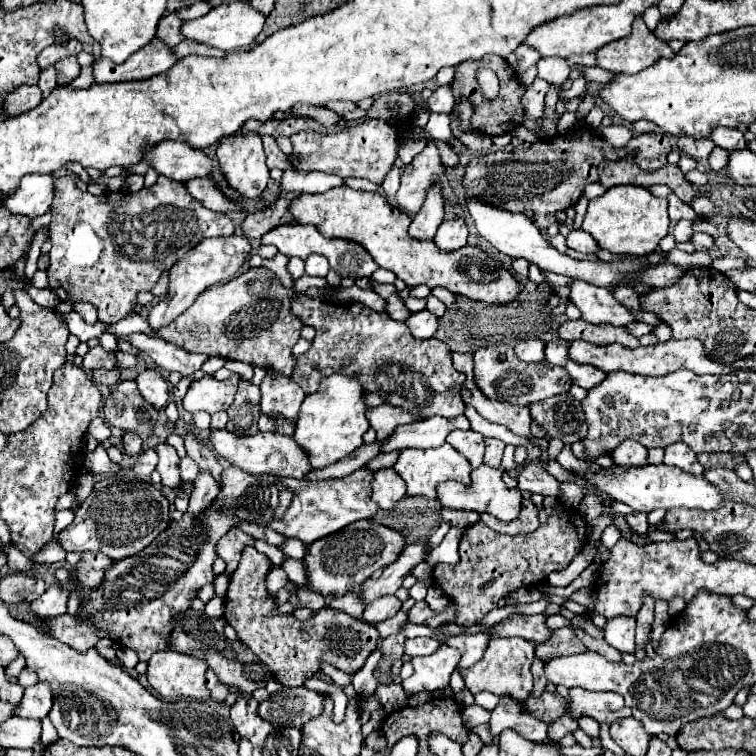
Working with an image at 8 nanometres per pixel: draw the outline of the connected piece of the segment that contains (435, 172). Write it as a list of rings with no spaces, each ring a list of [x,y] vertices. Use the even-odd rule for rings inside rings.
[[[428,142],[401,174],[400,187],[395,195],[401,211],[415,215],[421,209],[428,189],[438,182],[443,185],[443,197],[451,199],[453,191],[445,177],[438,148],[434,142]]]

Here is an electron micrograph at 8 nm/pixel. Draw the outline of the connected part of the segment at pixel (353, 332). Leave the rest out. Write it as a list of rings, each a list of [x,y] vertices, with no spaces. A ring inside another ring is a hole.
[[[297,295],[293,313],[317,331],[311,349],[297,357],[291,375],[305,393],[317,391],[327,375],[343,373],[355,375],[367,391],[379,393],[389,405],[413,411],[419,419],[463,413],[465,403],[459,391],[465,375],[453,367],[451,351],[439,339],[415,339],[405,323],[393,321],[387,313],[377,313],[363,303],[343,305]]]

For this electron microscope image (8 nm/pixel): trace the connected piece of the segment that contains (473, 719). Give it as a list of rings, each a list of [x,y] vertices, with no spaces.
[[[471,705],[471,707],[463,709],[463,723],[467,729],[473,729],[473,727],[487,723],[487,721],[489,721],[489,711],[485,711],[483,707]]]

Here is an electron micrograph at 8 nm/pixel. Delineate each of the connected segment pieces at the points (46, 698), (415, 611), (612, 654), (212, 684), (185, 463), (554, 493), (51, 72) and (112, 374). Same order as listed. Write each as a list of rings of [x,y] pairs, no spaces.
[[[39,681],[33,687],[25,689],[25,695],[21,699],[21,705],[15,707],[17,717],[33,717],[33,719],[43,719],[47,717],[47,711],[53,705],[53,693],[49,683]]]
[[[421,601],[421,603],[415,603],[415,607],[409,611],[409,621],[415,623],[415,619],[425,619],[431,615],[433,615],[433,611],[427,607],[425,601]]]
[[[570,624],[575,632],[577,633],[577,637],[581,639],[582,643],[585,647],[589,648],[590,651],[595,651],[600,655],[603,655],[609,661],[615,661],[615,663],[619,663],[621,661],[621,653],[617,651],[617,649],[613,649],[604,639],[596,639],[589,635],[587,635],[583,630],[575,627],[573,624]]]
[[[207,671],[207,689],[211,691],[211,699],[213,701],[223,701],[229,693],[235,693],[237,687],[225,687],[217,675],[213,671]]]
[[[183,457],[181,459],[181,479],[187,483],[193,483],[197,473],[199,473],[197,463],[193,463],[193,459],[189,459],[189,457]]]
[[[541,457],[533,459],[521,473],[519,473],[519,489],[539,493],[543,497],[559,497],[559,481],[551,477],[545,467],[541,465]]]
[[[47,67],[47,69],[43,69],[41,75],[39,75],[39,83],[37,83],[37,85],[41,87],[43,97],[47,97],[47,95],[57,87],[57,83],[55,83],[55,67]]]
[[[95,369],[91,373],[93,377],[93,383],[99,383],[99,385],[115,385],[119,381],[119,371],[113,369],[113,371],[107,371],[107,369]]]

